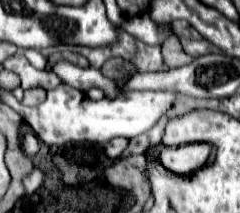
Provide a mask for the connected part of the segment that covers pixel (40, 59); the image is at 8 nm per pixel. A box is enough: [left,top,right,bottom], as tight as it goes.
[21,50,47,70]

